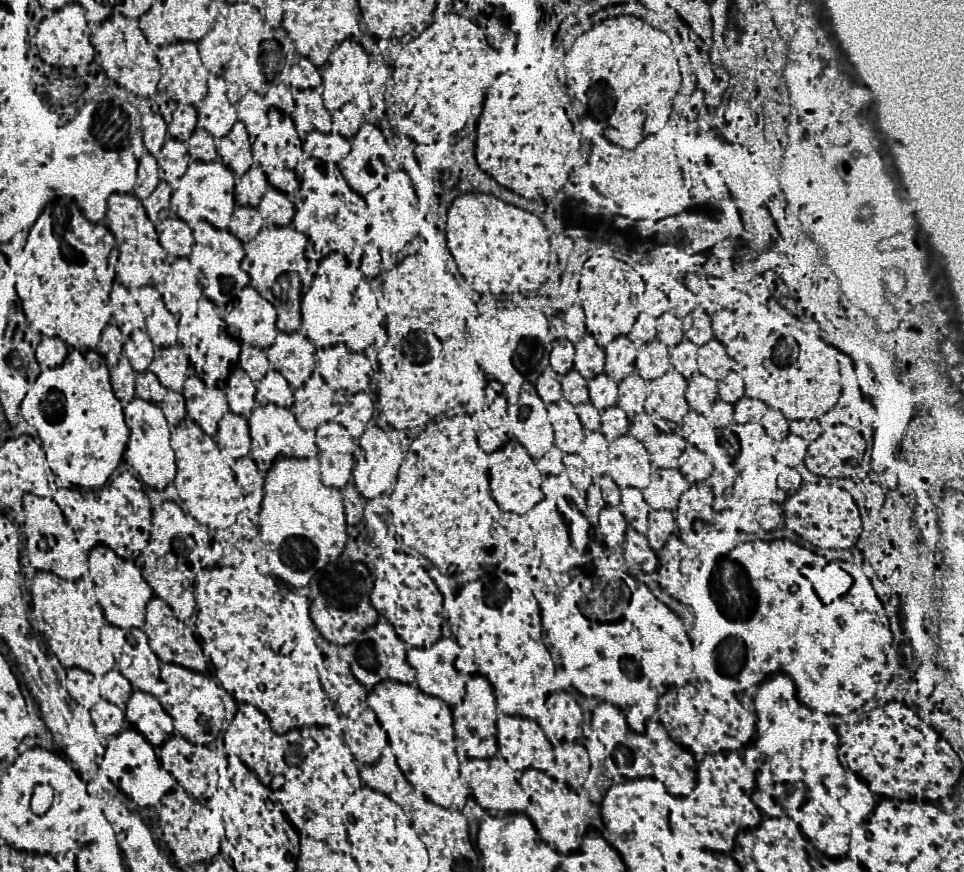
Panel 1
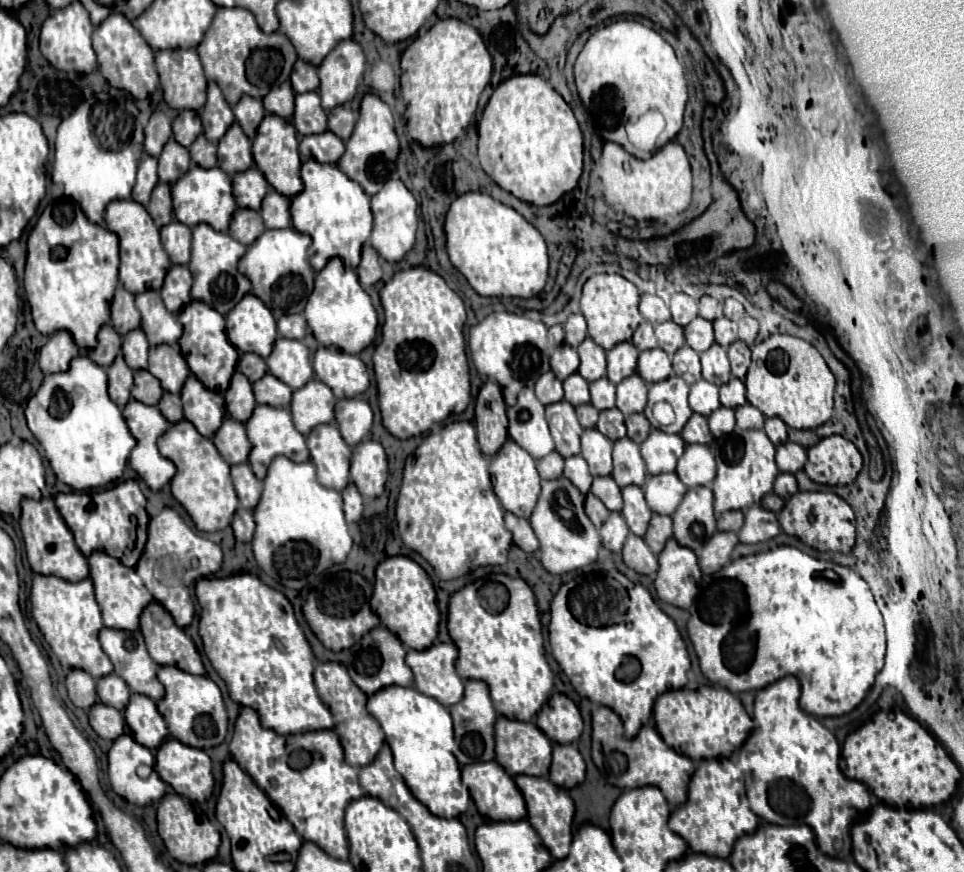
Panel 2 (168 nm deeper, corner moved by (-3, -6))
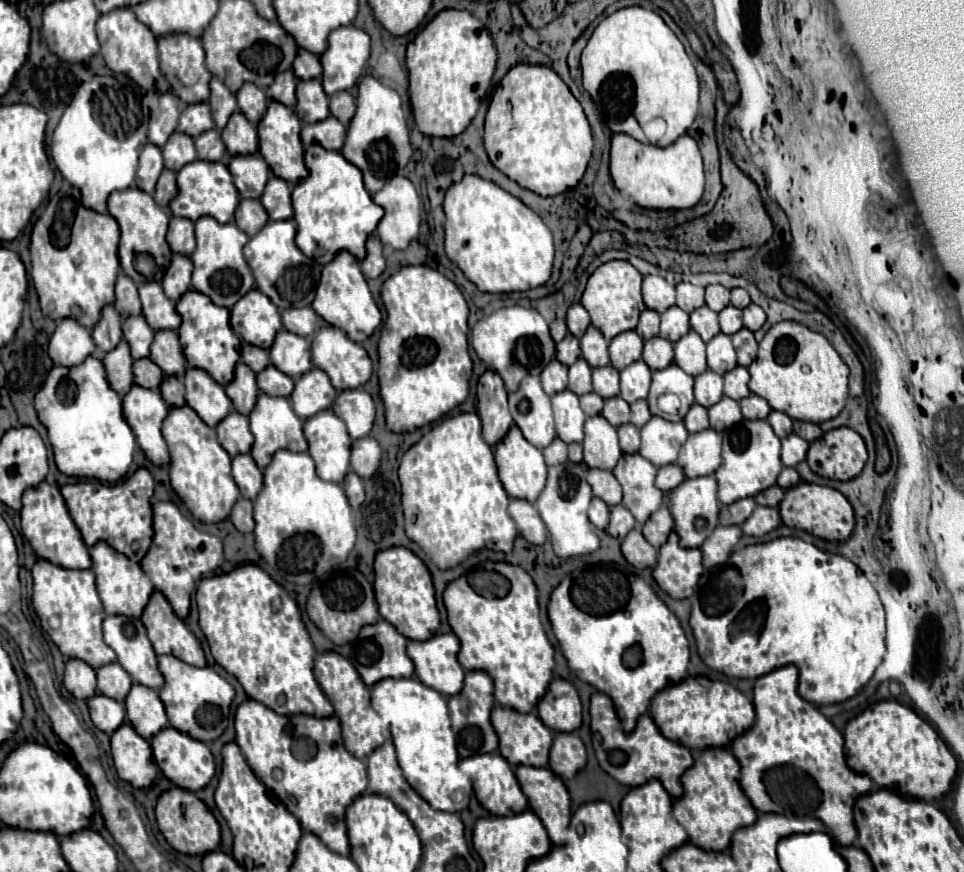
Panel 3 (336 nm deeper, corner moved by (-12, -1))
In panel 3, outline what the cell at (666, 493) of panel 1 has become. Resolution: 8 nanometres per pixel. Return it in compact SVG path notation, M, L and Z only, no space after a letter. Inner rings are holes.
M665 465L657 471L655 485L657 485L657 489L661 489L667 495L671 489L681 485L683 481L685 481L685 473L683 473L683 469L679 469L679 465Z

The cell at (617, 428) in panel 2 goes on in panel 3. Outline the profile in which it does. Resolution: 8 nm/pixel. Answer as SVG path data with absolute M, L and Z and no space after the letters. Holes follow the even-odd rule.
M611 397L605 401L605 407L603 407L603 413L601 413L613 427L621 427L621 425L627 425L629 423L629 403L623 401L621 397Z

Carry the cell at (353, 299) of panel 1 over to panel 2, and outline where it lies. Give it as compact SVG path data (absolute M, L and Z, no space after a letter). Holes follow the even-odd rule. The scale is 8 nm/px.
M332 258L318 272L314 290L304 310L304 316L316 340L322 346L330 346L330 348L336 348L348 354L360 354L374 340L376 328L378 328L378 316L370 302L370 296L362 290L356 272L344 266L340 258Z

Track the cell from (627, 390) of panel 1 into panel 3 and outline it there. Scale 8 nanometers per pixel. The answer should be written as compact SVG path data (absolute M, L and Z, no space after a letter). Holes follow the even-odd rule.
M635 361L621 371L621 397L627 403L635 403L637 399L645 399L651 385L651 369L643 365L643 361Z

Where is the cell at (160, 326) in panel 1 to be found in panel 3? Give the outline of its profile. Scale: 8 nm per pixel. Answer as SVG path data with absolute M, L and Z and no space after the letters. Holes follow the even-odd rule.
M149 281L147 285L139 285L139 295L143 303L143 315L153 331L179 329L181 317L175 311L175 303L163 293L163 287L159 283Z

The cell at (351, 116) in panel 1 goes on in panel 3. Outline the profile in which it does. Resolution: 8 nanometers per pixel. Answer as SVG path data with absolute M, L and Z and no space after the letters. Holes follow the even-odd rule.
M335 93L335 97L329 99L329 111L343 125L349 125L355 111L357 111L357 105L355 105L355 99L349 93Z

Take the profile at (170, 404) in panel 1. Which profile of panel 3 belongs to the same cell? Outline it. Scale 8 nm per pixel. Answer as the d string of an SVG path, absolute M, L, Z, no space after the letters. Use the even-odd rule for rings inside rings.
M167 377L161 385L161 397L169 407L183 407L185 405L185 389L177 377Z

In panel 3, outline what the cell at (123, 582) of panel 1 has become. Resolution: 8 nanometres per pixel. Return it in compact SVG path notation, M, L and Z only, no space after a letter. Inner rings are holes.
M99 541L99 545L93 545L89 549L91 561L93 561L93 573L97 575L97 591L103 601L105 613L107 615L125 615L125 617L141 617L151 593L153 593L153 583L149 577L143 573L139 563L129 561L123 557L123 553L115 553L105 541Z

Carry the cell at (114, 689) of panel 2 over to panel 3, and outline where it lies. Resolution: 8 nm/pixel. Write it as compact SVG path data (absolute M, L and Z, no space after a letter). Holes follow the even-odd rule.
M109 663L97 671L97 689L99 693L125 703L129 689L131 689L131 677L119 663Z

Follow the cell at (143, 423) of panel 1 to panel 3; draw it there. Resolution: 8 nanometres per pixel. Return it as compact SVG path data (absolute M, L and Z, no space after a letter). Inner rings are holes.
M133 385L131 393L123 397L123 413L127 413L127 421L131 421L131 429L135 429L137 443L145 457L155 465L167 465L171 455L161 435L161 425L169 413L169 407L161 393Z

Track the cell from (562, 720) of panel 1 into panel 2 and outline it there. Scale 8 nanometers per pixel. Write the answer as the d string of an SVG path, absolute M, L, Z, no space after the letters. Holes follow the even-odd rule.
M554 692L536 716L538 728L554 744L572 744L582 734L582 718L576 704L560 692Z

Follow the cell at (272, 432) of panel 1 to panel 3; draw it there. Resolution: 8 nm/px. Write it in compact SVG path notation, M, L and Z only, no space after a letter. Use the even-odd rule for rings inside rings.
M261 393L255 409L249 415L249 427L251 427L251 433L255 437L255 443L251 447L251 457L255 459L259 469L265 469L271 463L271 457L275 455L275 451L279 451L279 449L307 451L303 421L295 415L289 399L285 399L285 397L269 397L269 395Z

